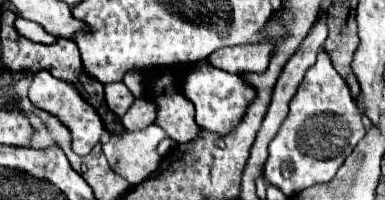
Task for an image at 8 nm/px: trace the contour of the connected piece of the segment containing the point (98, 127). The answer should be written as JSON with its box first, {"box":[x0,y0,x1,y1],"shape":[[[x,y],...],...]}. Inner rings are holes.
{"box":[28,70,104,155],"shape":[[[46,70],[38,71],[34,77],[36,77],[36,81],[32,81],[30,93],[28,93],[32,103],[36,107],[56,115],[72,133],[72,149],[78,155],[88,155],[92,151],[92,147],[100,141],[102,133],[104,133],[104,123],[98,117],[98,113],[94,111],[94,107],[86,103],[86,99],[80,95],[80,91],[76,91],[76,87],[72,87],[70,83],[64,83],[62,79],[52,77],[50,72]]]}

